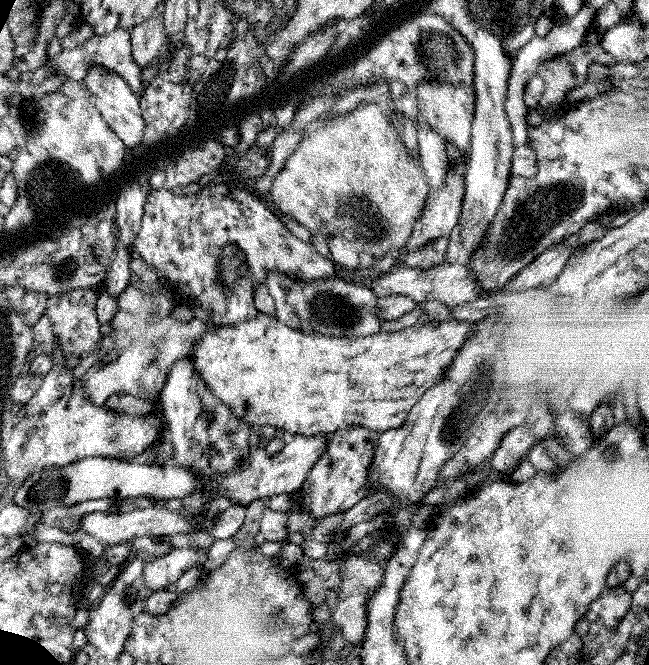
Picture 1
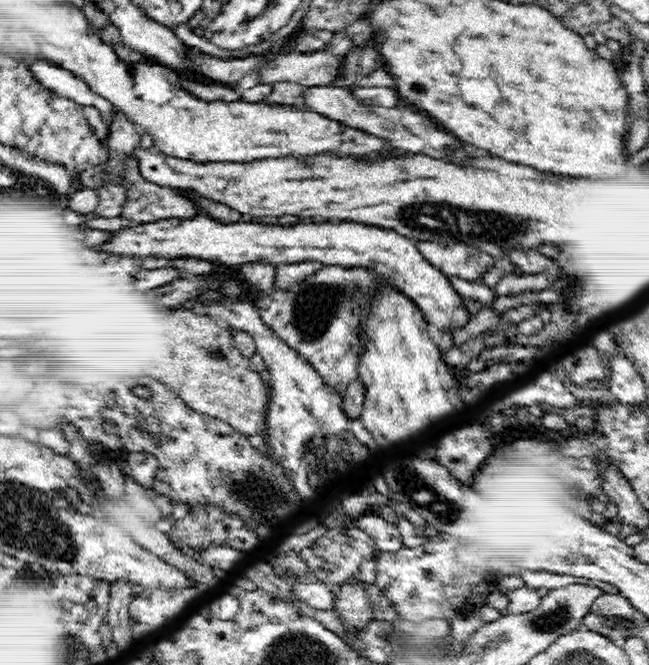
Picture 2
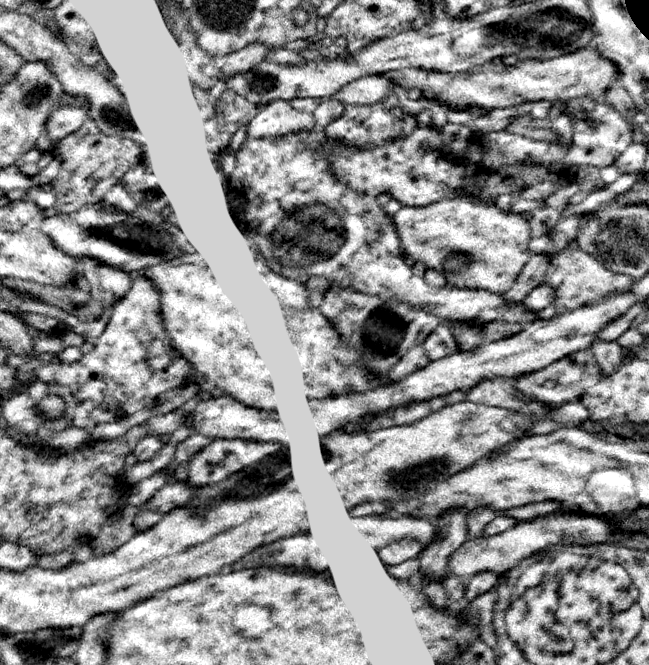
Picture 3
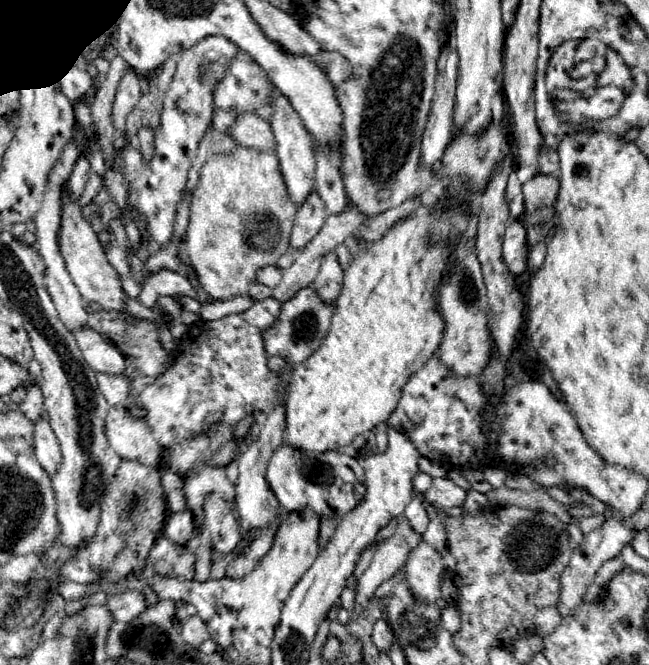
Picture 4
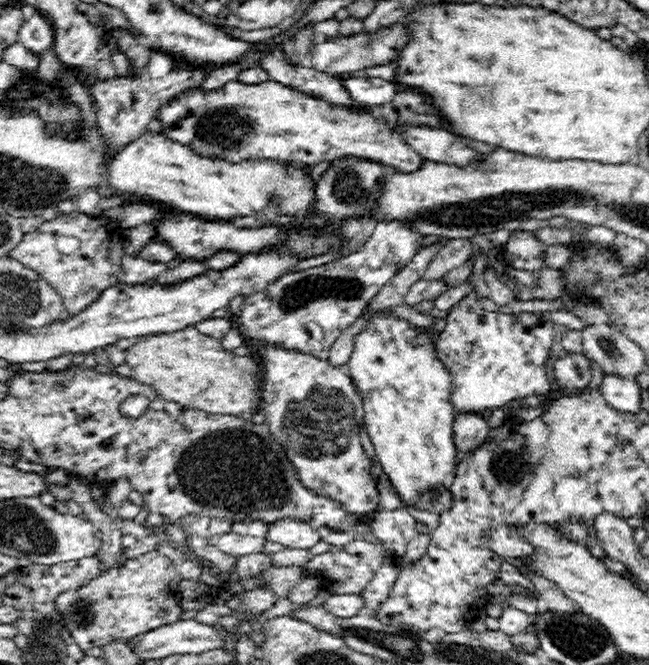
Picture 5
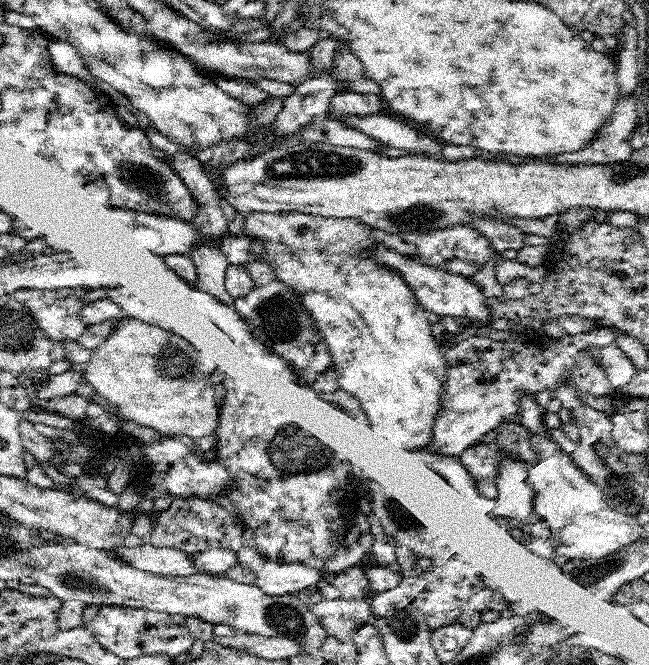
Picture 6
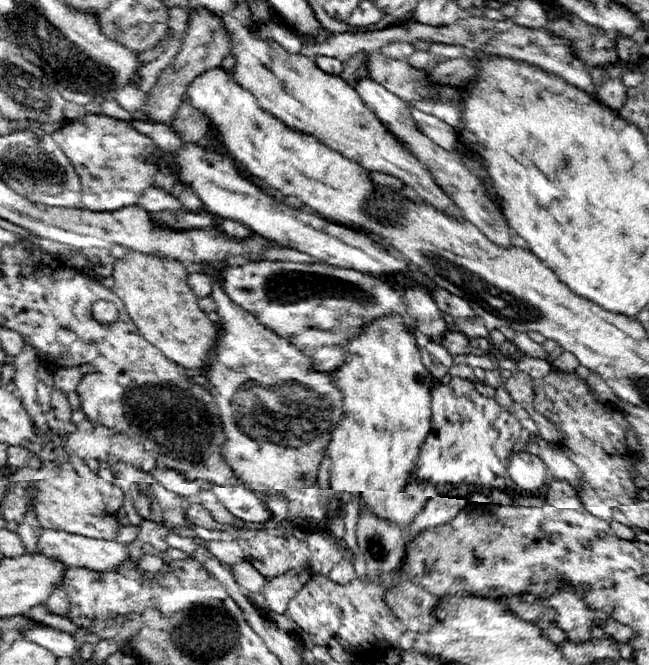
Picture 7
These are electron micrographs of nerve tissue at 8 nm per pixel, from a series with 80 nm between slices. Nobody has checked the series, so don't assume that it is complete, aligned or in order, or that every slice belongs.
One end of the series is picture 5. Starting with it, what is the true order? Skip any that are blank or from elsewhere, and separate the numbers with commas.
5, 7, 2, 3, 6, 1, 4

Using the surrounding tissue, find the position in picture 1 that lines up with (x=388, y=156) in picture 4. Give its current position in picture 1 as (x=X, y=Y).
(x=510, y=254)

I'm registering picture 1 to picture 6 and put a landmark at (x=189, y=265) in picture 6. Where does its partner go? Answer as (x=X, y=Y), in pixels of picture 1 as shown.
(x=439, y=257)

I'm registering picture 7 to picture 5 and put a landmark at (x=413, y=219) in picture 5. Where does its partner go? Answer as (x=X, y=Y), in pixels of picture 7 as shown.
(x=443, y=271)

